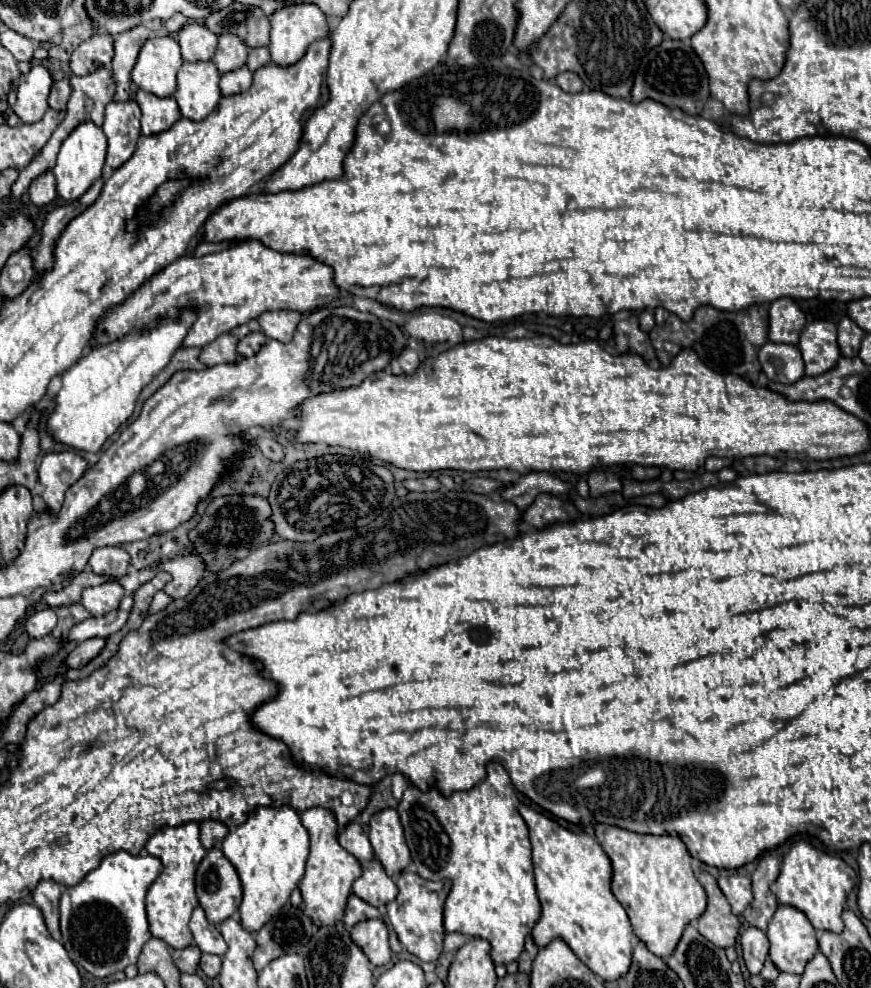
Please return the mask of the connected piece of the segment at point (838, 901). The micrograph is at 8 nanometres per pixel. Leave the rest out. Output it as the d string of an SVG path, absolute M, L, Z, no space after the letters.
M795 840L789 852L783 856L781 872L777 880L771 884L771 892L777 896L781 904L795 906L797 910L805 912L805 916L817 930L841 932L843 930L841 912L853 884L855 884L855 872L849 864L845 864L837 856L827 854L821 848L815 848L807 840Z

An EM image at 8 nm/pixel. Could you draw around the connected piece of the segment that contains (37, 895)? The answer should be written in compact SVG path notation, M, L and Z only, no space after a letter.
M41 880L33 890L33 902L41 908L47 930L55 940L61 940L59 932L59 898L61 898L61 884L53 880Z

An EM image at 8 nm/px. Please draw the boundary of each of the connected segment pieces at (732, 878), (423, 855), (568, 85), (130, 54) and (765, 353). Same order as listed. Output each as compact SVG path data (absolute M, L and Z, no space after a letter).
M721 874L717 882L719 882L719 888L723 890L723 894L727 896L733 912L741 914L747 908L747 904L751 902L751 898L753 898L749 876L743 876L743 874Z
M489 762L487 778L471 790L453 792L449 798L445 798L437 790L437 786L431 786L423 792L417 786L409 784L397 806L417 874L427 880L451 878L453 882L445 902L445 930L489 940L491 958L499 964L509 964L519 958L525 936L533 930L541 916L533 880L529 830L525 820L517 812L517 804L517 792L507 770L499 762Z
M563 72L563 74L559 74L559 76L557 76L557 84L559 84L565 92L581 92L581 88L583 88L581 78L579 78L577 74L573 74L573 72Z
M135 26L131 30L125 30L123 34L119 34L115 38L115 56L113 56L113 64L111 64L111 74L115 78L117 90L113 100L115 102L125 102L131 98L129 94L129 86L131 86L131 70L133 64L137 60L137 54L141 50L141 46L145 44L145 40L149 40L153 36L153 32L145 26Z
M763 344L759 350L759 362L771 382L795 384L805 376L801 352L793 344Z

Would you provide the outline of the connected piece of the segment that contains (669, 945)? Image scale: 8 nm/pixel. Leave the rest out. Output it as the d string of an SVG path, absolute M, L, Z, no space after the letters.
M595 824L595 836L611 858L611 890L627 910L633 932L655 956L671 956L685 926L697 920L707 906L705 890L691 870L691 856L683 840L677 836L643 834L641 842L641 834L609 824Z

